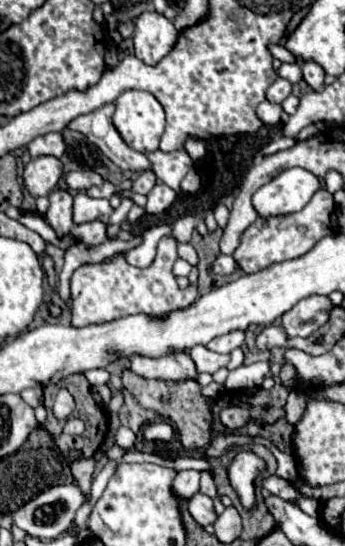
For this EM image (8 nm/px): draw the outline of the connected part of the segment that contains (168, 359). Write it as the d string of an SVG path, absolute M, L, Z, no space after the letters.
M169 351L163 357L145 357L145 355L129 355L125 357L129 367L147 379L195 379L197 369L189 353L185 351Z

